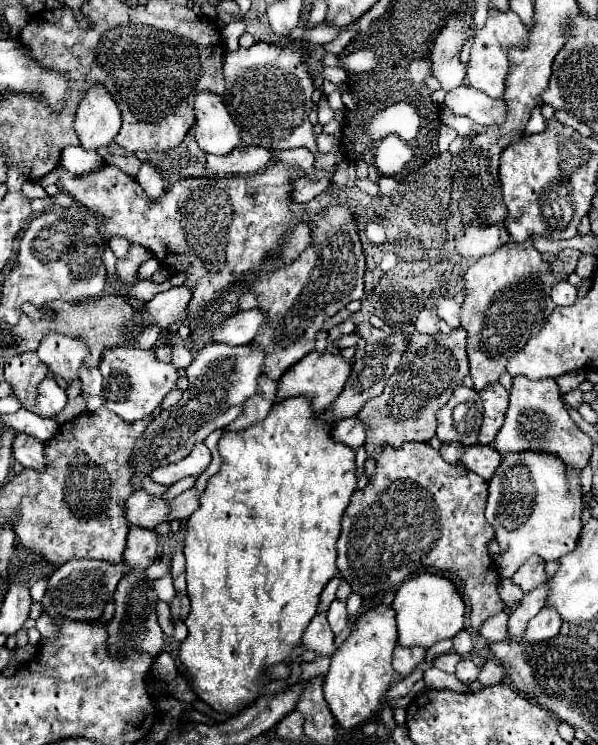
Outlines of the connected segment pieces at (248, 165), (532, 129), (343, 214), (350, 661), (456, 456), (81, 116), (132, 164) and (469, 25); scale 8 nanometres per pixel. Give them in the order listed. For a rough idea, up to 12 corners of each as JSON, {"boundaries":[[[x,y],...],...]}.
{"boundaries":[[[239,145],[207,167],[225,177],[253,175],[269,165],[265,147]],[[535,107],[525,133],[541,133],[545,119],[541,109]],[[347,203],[303,215],[311,245],[247,291],[265,311],[251,345],[279,381],[363,297]],[[395,609],[357,617],[331,657],[325,701],[341,727],[371,719],[395,673]],[[443,443],[439,449],[447,463],[461,459],[461,443]],[[105,85],[87,89],[75,115],[81,147],[111,145],[121,111]],[[109,155],[109,163],[125,171],[137,175],[141,161],[137,157]],[[451,15],[433,41],[431,71],[445,91],[465,81],[459,53],[473,17]]]}

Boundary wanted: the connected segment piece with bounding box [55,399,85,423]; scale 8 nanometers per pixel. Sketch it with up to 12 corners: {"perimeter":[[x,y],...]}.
{"perimeter":[[71,399],[57,423],[75,419],[85,411],[85,399]]}

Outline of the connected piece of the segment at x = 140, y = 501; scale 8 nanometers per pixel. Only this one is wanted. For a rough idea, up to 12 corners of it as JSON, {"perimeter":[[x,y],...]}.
{"perimeter":[[143,489],[125,503],[131,527],[151,529],[163,523],[169,505]]}

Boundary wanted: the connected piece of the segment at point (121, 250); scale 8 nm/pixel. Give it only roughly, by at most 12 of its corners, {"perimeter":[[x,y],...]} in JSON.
{"perimeter":[[113,237],[109,247],[115,257],[125,257],[131,243],[121,237]]}

